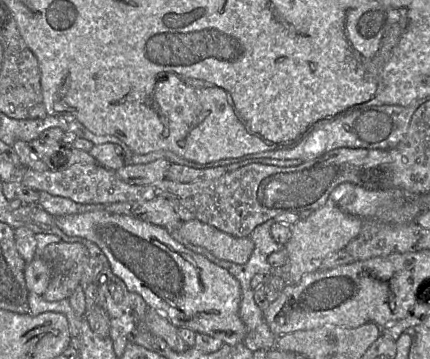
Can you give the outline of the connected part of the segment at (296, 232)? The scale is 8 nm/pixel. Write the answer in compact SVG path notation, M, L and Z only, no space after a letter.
M328 201L309 216L299 219L291 227L291 237L285 244L291 284L296 284L304 275L319 270L320 264L329 254L344 249L358 235L363 221L364 219L345 213L335 203Z

